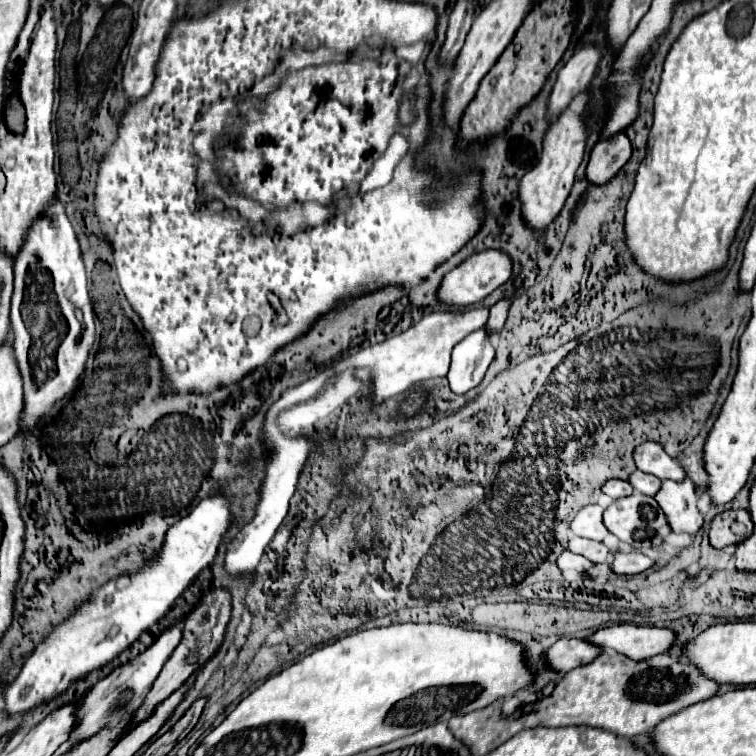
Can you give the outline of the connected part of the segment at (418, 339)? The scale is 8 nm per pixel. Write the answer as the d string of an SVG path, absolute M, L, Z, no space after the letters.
M479 306L479 308L463 308L463 310L439 310L439 312L429 312L425 314L415 326L411 326L407 332L393 336L381 344L367 346L359 352L355 352L351 358L339 362L335 368L329 368L319 374L319 388L327 376L333 372L343 372L347 368L365 368L371 372L371 382L373 382L373 394L371 400L373 404L381 404L385 398L395 396L409 388L411 384L425 380L425 378L435 378L435 376L447 376L449 362L451 362L451 350L473 330L485 326L489 318L489 308Z

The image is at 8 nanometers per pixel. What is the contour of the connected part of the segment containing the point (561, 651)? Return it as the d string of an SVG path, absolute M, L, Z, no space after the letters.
M561 638L547 650L547 660L557 672L569 672L577 666L585 666L597 658L603 650L593 646L589 640Z

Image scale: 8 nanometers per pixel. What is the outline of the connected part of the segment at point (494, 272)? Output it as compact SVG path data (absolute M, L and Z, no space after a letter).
M485 250L469 256L469 260L461 262L457 268L453 268L441 282L439 288L439 300L445 304L457 304L457 306L471 306L481 302L487 294L491 294L495 288L505 284L511 278L513 272L513 260L505 252L497 250Z

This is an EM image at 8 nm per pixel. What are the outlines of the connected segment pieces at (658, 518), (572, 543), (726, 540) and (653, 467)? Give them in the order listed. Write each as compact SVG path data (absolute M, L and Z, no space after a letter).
M633 492L627 498L619 498L615 500L605 512L603 512L603 524L607 526L609 532L613 532L621 542L627 542L635 548L651 548L651 546L659 546L663 542L663 538L669 534L669 524L665 514L661 512L661 508L657 506L655 498Z
M579 536L569 538L569 550L573 554L585 556L587 560L591 560L595 564L607 562L607 556L609 556L609 550L603 542L595 542L595 540L589 540L589 538L579 538Z
M725 510L715 516L709 530L709 540L713 548L725 548L729 544L739 544L749 538L753 530L753 522L747 510Z
M643 442L635 450L635 464L641 472L653 474L661 480L673 480L673 482L683 482L685 480L685 470L677 460L665 454L661 444L657 442Z

